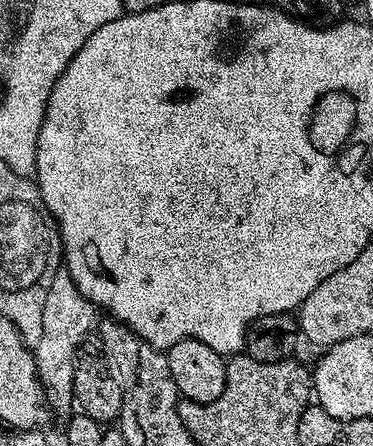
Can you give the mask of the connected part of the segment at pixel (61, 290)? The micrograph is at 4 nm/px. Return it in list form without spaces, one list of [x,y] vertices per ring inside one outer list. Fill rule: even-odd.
[[[61,266],[57,274],[53,274],[53,282],[49,285],[49,294],[45,298],[45,310],[43,311],[43,323],[41,329],[41,342],[37,342],[34,348],[35,369],[39,375],[39,381],[43,383],[43,395],[47,401],[47,407],[60,418],[71,415],[75,404],[75,361],[77,350],[84,347],[87,335],[92,335],[97,324],[97,309],[81,290],[77,290],[77,282],[73,282],[66,267]]]

